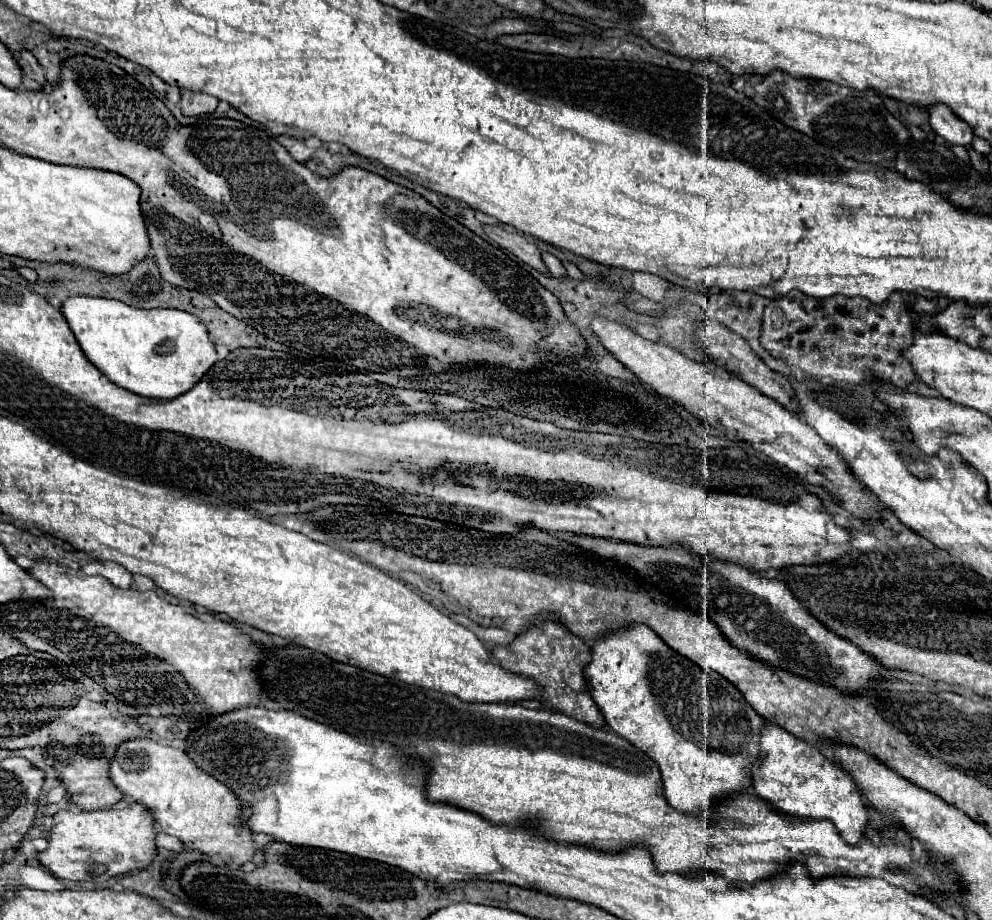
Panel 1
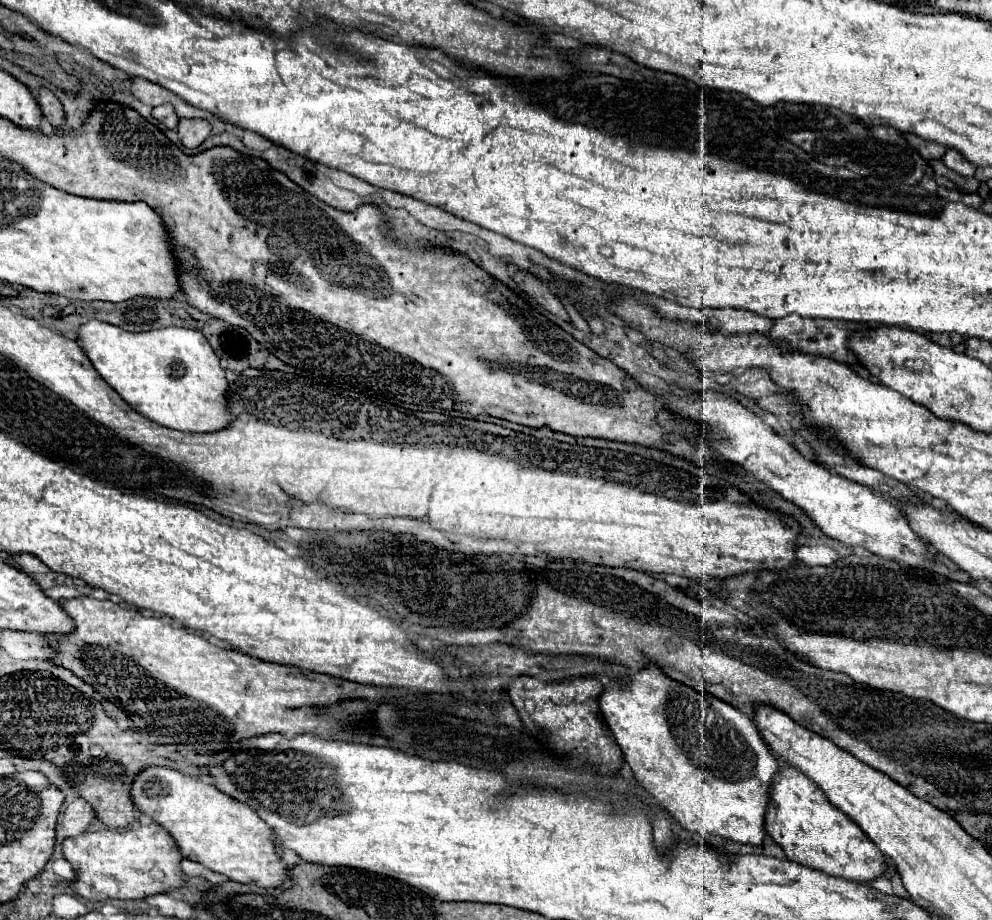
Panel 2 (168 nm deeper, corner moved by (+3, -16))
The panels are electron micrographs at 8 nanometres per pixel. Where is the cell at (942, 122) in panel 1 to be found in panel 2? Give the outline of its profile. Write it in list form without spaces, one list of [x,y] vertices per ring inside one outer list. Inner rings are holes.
[[[948,150],[948,152],[944,154],[942,162],[944,162],[950,170],[954,170],[954,172],[966,176],[966,178],[974,176],[974,172],[976,172],[976,166],[974,166],[974,164],[968,164],[968,160],[964,160],[964,156],[960,156],[960,152],[956,152],[956,150]]]

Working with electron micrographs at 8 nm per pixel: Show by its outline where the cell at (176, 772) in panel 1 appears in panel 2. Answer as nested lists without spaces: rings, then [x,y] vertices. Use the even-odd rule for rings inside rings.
[[[150,766],[134,780],[132,800],[144,814],[172,834],[188,860],[200,862],[234,882],[254,884],[258,888],[280,888],[290,878],[290,870],[282,864],[270,826],[252,808],[196,776]]]

